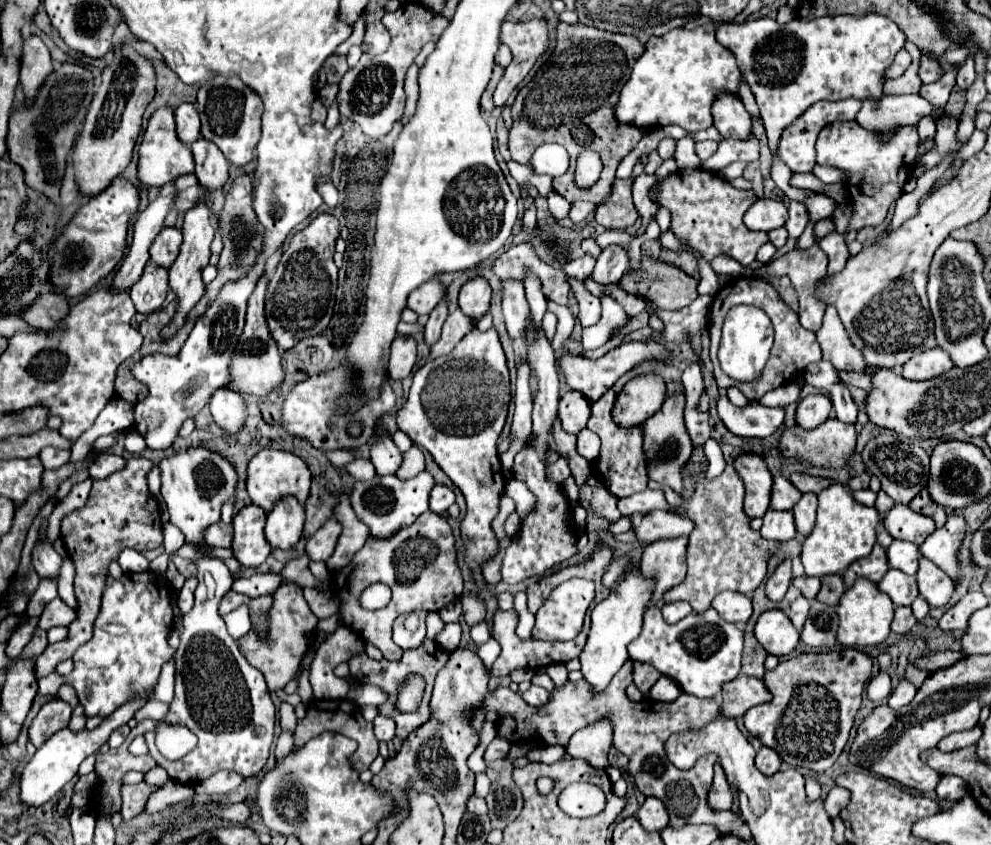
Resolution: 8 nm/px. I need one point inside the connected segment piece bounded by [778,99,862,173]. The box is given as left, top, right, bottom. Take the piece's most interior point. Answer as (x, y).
(796, 149)

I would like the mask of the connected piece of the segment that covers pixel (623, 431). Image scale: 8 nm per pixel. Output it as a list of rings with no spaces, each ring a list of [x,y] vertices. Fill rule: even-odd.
[[[608,389],[600,401],[592,403],[592,415],[588,419],[588,429],[594,431],[600,441],[600,453],[592,461],[592,471],[596,477],[604,483],[608,491],[617,498],[629,497],[635,493],[644,491],[648,481],[648,459],[644,455],[644,435],[642,435],[642,425],[636,427],[620,427],[614,417],[612,417],[612,407],[616,401],[616,391]]]

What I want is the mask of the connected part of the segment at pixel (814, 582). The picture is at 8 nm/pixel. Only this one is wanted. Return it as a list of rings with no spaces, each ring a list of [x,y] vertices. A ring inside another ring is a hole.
[[[804,575],[804,577],[796,577],[794,581],[792,581],[800,591],[802,591],[802,595],[806,597],[806,599],[816,599],[816,595],[818,595],[818,591],[820,591],[820,579],[818,577],[808,577],[808,575]]]

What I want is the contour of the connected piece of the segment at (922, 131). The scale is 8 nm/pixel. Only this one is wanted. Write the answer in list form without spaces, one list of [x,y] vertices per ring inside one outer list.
[[[940,109],[938,111],[934,111],[930,117],[924,117],[918,125],[916,125],[916,129],[918,129],[918,135],[920,135],[920,143],[924,141],[924,139],[930,139],[930,137],[934,137],[934,133],[936,133],[936,123],[932,121],[932,117],[934,115],[938,115],[938,113],[942,113]]]

